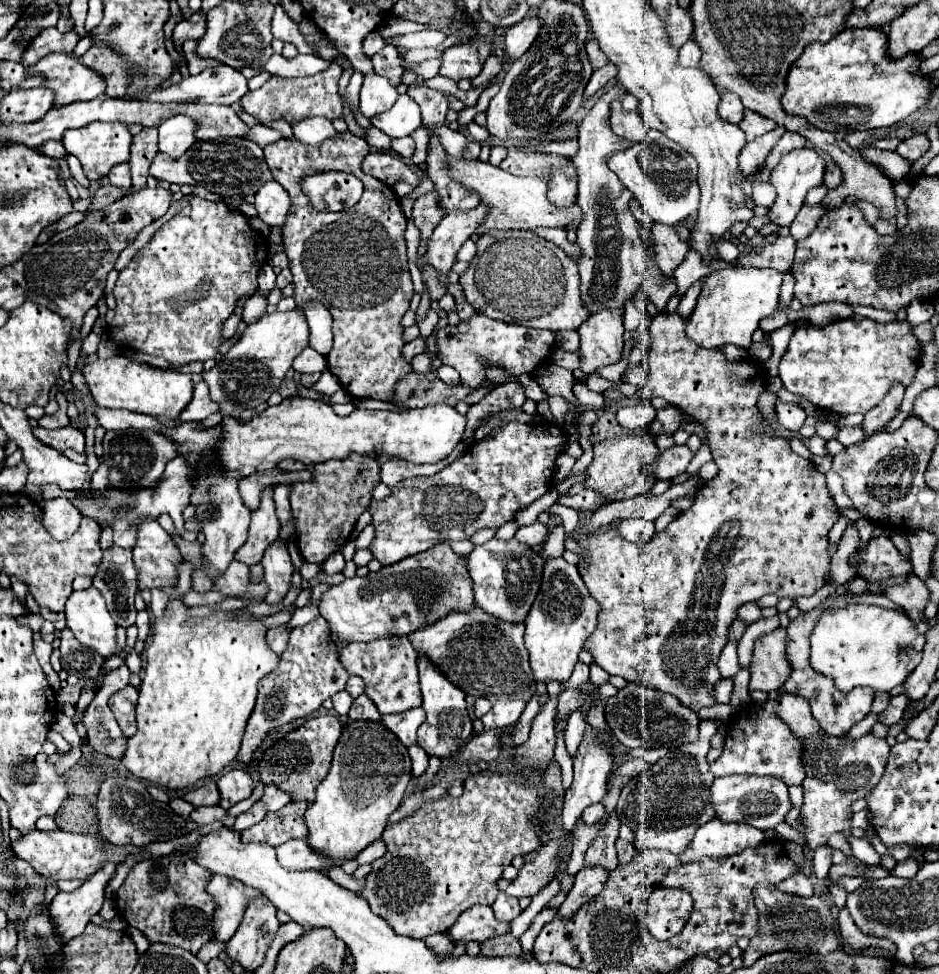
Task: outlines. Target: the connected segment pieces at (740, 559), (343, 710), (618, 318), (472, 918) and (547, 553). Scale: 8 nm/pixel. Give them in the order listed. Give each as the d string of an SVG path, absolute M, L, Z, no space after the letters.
M665 313L665 315L655 315L655 319L651 321L651 327L649 327L649 335L651 335L651 345L649 345L649 377L647 377L647 383L643 387L639 387L637 395L633 399L653 399L653 397L663 397L665 401L669 401L673 407L681 409L683 413L689 413L693 415L699 423L705 425L707 429L707 443L711 445L711 451L713 451L713 461L717 463L719 467L719 473L715 479L711 481L705 481L699 491L695 493L695 501L693 505L683 511L679 517L675 517L675 521L669 523L669 527L663 531L663 533L655 533L653 539L649 543L631 543L631 541L621 541L621 535L617 533L617 527L609 527L607 531L595 531L587 537L581 537L577 539L577 545L579 545L579 563L577 563L577 569L589 589L589 595L601 605L601 611L599 611L599 623L597 623L597 629L593 631L593 635L589 635L589 639L585 641L585 651L589 651L593 655L593 661L603 667L609 675L619 675L627 681L641 681L649 687L655 687L659 691L665 691L665 693L673 693L685 707L693 709L693 711L699 711L701 707L711 707L715 705L713 703L713 685L717 683L717 679L721 679L717 667L715 667L715 661L717 661L717 655L721 653L723 645L727 643L727 631L729 631L729 625L735 621L737 617L737 609L743 605L743 603L749 603L749 601L757 601L761 599L763 595L767 593L773 593L777 597L799 597L799 595L813 595L815 591L819 591L825 581L827 581L827 575L829 575L829 567L831 567L831 555L829 555L829 531L831 527L837 523L837 519L841 517L841 509L837 507L837 503L833 501L829 489L827 489L827 483L825 483L825 475L819 473L815 469L815 465L797 455L787 439L783 437L765 437L765 435L755 435L751 433L751 427L757 425L757 423L763 423L763 417L757 409L757 397L763 393L765 389L765 379L763 379L763 371L757 367L757 363L753 361L727 361L723 351L721 349L705 349L697 343L693 343L693 339L689 339L687 331L687 319L683 319L681 315L677 313Z
M339 691L339 693L335 693L331 699L333 699L333 709L335 709L335 713L337 713L337 715L347 715L347 711L349 711L349 707L351 707L351 703L353 703L353 697L349 697L347 691Z
M603 309L591 315L579 329L581 371L591 375L597 367L615 363L623 353L623 311Z
M473 905L463 911L457 923L447 931L453 941L481 941L489 935L503 935L509 931L509 923L501 923L493 917L491 907Z
M563 525L555 527L555 529L549 533L547 541L543 543L543 549L539 551L539 555L541 555L543 559L549 559L549 557L559 557L559 555L563 555L563 551L565 551L565 547L563 547L563 535L565 535L565 531L563 531Z

